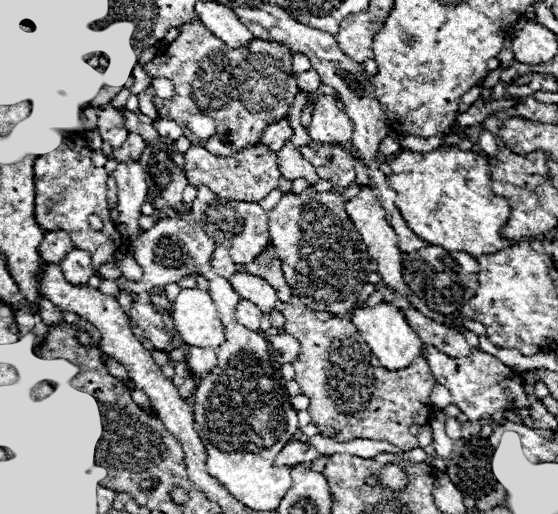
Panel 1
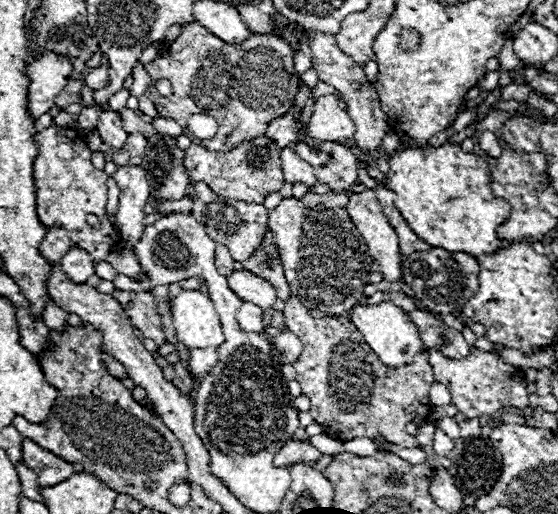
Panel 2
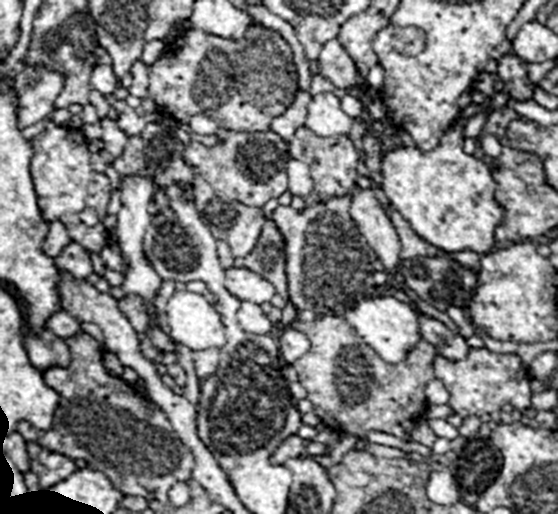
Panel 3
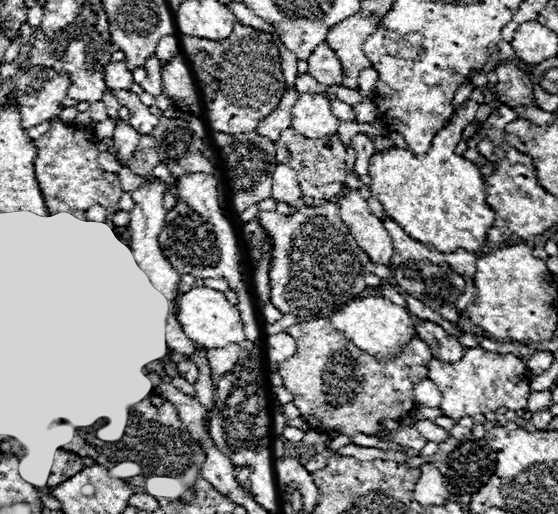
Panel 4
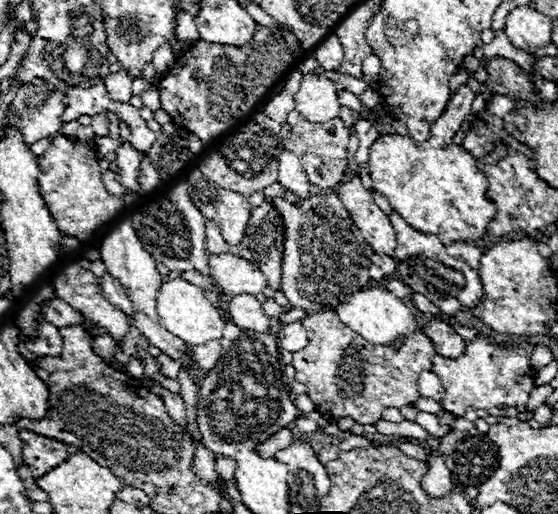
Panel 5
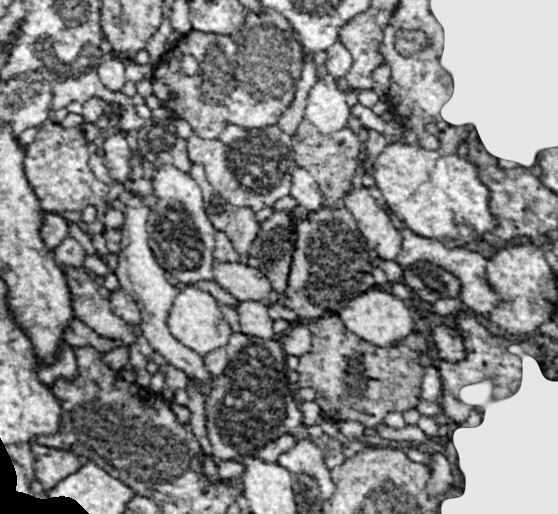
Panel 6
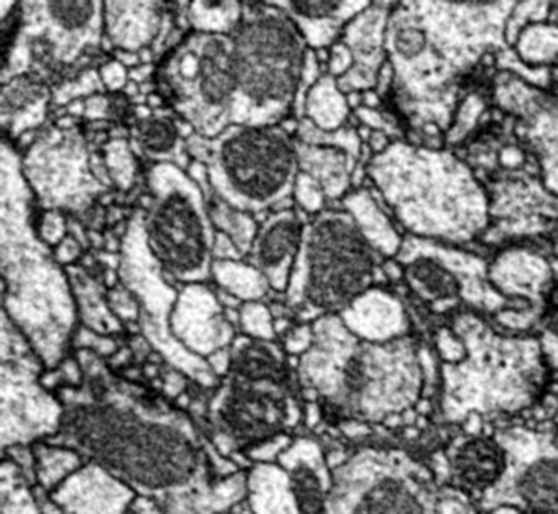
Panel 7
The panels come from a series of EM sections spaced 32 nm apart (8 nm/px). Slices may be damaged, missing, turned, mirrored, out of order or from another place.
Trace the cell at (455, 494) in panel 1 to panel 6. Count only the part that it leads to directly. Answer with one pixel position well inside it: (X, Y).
(442, 477)

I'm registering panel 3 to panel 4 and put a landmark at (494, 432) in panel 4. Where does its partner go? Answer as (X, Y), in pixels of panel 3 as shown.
(500, 431)

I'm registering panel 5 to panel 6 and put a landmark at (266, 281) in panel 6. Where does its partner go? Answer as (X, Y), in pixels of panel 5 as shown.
(260, 273)

